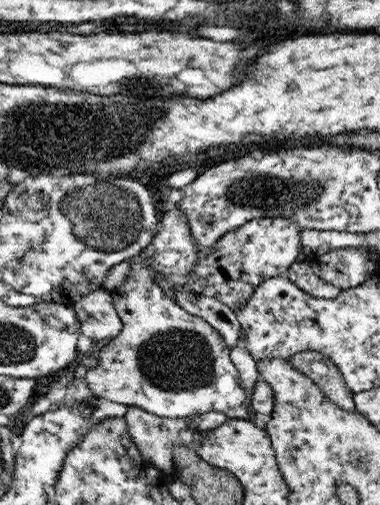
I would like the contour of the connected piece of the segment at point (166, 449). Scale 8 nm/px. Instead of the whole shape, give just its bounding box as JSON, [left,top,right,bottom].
[123,406,195,476]

